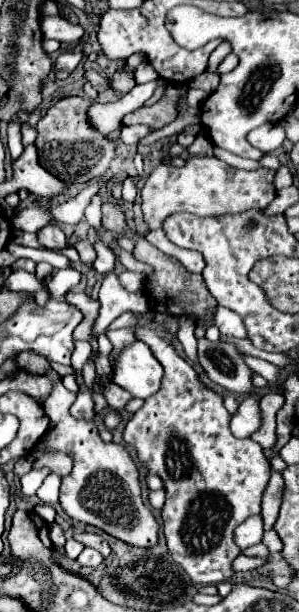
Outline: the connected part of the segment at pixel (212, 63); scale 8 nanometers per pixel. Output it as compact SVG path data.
M228 41L221 43L210 55L207 72L218 74L217 67L220 62L232 51L231 44Z

